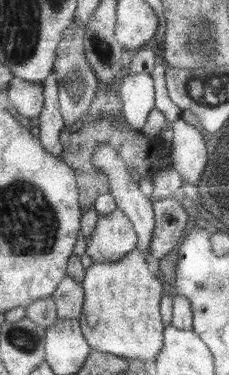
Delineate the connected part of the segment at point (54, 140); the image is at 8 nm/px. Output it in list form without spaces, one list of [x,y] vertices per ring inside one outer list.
[[[56,71],[44,83],[46,110],[40,117],[41,140],[50,153],[56,155],[58,159],[62,159],[66,147],[61,134],[68,125],[61,109],[60,83],[58,83]]]

